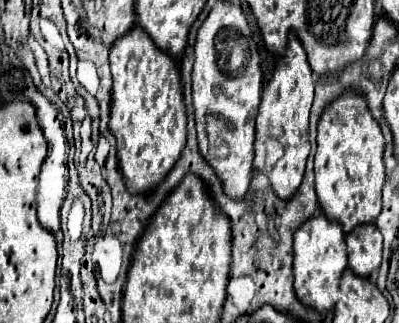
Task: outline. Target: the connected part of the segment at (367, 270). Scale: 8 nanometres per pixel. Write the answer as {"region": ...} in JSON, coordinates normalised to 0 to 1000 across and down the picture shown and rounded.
{"region":[[[935,687],[895,700],[865,731],[865,749],[875,830],[900,854],[930,854],[955,817],[960,737],[950,724],[950,706]]]}

